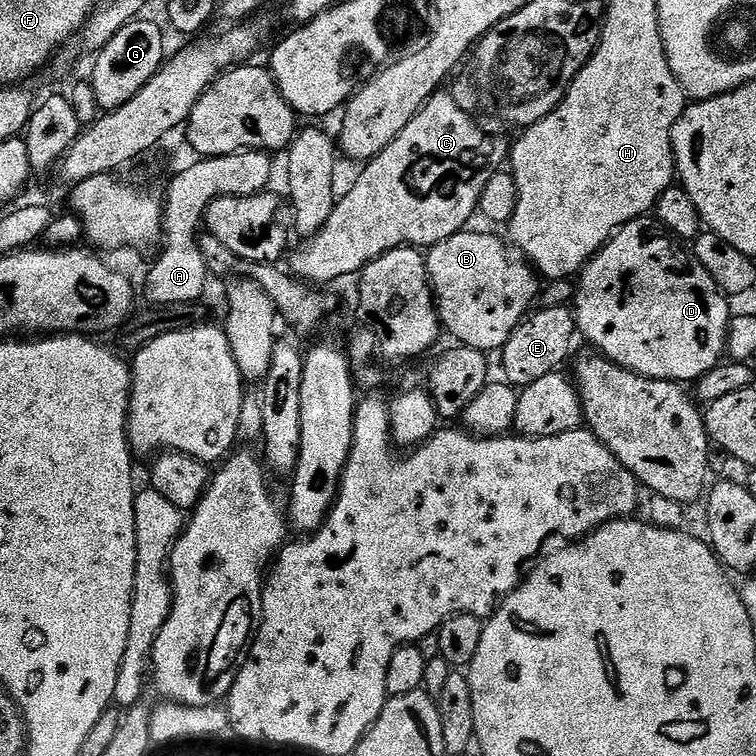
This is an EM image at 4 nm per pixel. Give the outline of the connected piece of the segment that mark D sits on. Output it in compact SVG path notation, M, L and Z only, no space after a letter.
M631 220L588 261L578 277L576 326L599 355L622 368L654 380L697 382L725 359L728 347L729 301L710 274L683 243L659 223Z

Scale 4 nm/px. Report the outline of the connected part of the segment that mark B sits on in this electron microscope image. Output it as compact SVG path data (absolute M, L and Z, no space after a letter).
M472 231L459 232L446 238L446 242L438 242L433 248L427 249L426 263L434 293L436 315L440 318L443 331L447 335L449 332L456 339L457 345L492 354L495 348L496 351L503 349L504 343L533 311L532 303L536 300L536 292L532 287L538 281L538 276L533 265L514 254L513 249L503 239L500 241L488 232Z

